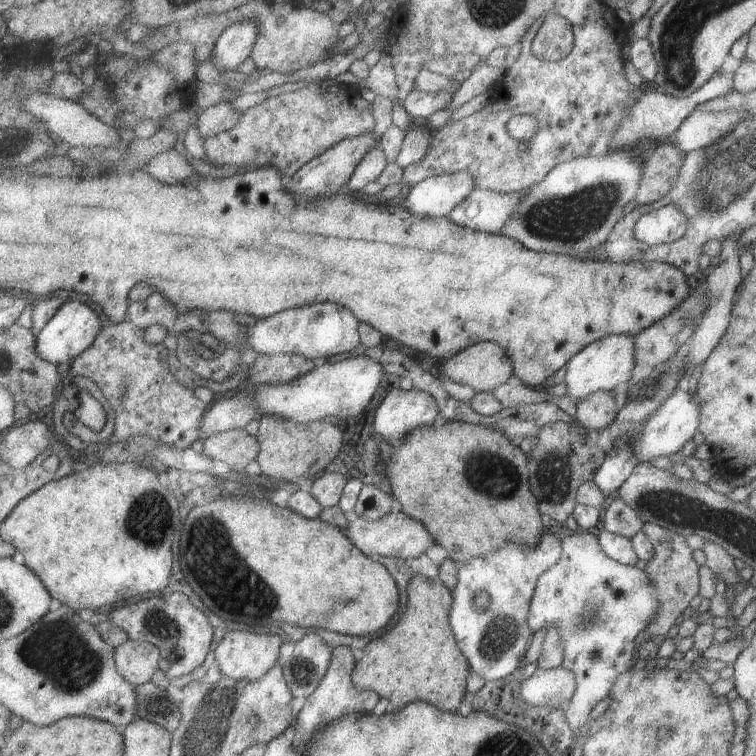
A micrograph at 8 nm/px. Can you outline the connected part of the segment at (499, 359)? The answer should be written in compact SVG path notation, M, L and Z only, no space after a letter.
M481 341L446 359L442 370L453 382L471 386L476 391L491 391L504 382L513 381L514 367L503 347L491 341Z

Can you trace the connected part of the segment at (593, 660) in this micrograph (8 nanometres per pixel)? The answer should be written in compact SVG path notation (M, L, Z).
M580 529L560 540L559 560L537 578L527 622L532 632L541 626L549 628L553 623L558 626L563 645L561 666L574 674L576 682L569 702L563 707L564 717L576 738L579 728L588 721L591 709L608 696L615 677L632 666L633 640L652 621L658 602L654 586L647 580L645 572L635 565L624 565L609 558L601 550L597 537Z

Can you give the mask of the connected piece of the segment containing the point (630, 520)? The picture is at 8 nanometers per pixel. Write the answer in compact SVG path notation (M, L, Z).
M616 497L607 506L603 514L603 529L630 539L643 524L636 517L635 511L629 508L619 497Z

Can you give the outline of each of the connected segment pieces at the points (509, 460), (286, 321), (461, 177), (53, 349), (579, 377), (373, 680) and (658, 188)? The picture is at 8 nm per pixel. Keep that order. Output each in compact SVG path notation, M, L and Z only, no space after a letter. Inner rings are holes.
M465 421L437 422L416 428L392 450L388 475L399 508L422 522L457 562L489 554L499 540L534 547L541 536L545 519L530 491L529 459L503 433Z
M315 303L258 319L248 326L246 334L251 346L261 355L299 355L320 363L329 356L345 354L357 348L362 343L360 324L350 308L339 303Z
M467 171L429 177L412 186L401 205L420 217L448 217L476 188L474 182Z
M67 301L57 311L57 314L45 325L45 328L36 335L36 349L41 358L49 362L61 364L61 362L72 363L82 352L94 344L98 334L103 330L101 318L93 308L79 301Z
M626 334L601 337L584 346L565 364L566 394L578 401L592 392L609 391L617 384L626 383L631 378L631 369L636 364L634 348L634 336Z
M415 575L408 589L410 593L405 614L396 620L397 626L389 634L373 640L364 648L364 655L356 662L352 674L353 682L361 690L374 690L388 698L397 711L409 703L427 701L441 710L457 713L467 692L467 674L472 671L467 666L467 655L462 651L450 621L454 594L445 583L437 584L423 575Z
M661 143L647 154L633 200L636 206L651 204L672 189L685 155L673 143Z

